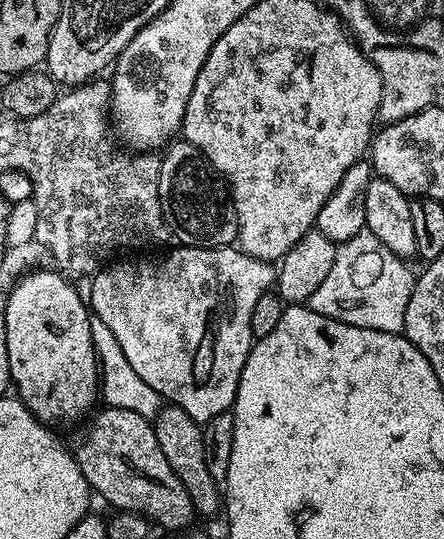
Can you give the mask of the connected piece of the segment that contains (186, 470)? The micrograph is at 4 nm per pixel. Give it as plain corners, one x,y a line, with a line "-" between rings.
174,405
160,406
155,414
153,426
157,433
157,445
161,445
161,453
165,453
165,461
177,473
181,485
189,493
189,497
195,506
196,516
220,514
221,511
221,487
209,473
205,465
205,445
203,444
204,428
196,419
189,417
185,409

